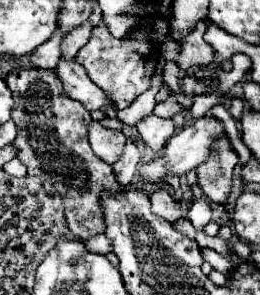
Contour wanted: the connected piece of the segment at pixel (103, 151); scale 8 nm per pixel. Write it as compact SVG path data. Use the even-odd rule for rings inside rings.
M91 122L89 126L89 142L93 152L107 164L115 164L117 158L123 154L127 138L123 132L117 130L107 130L99 122Z

